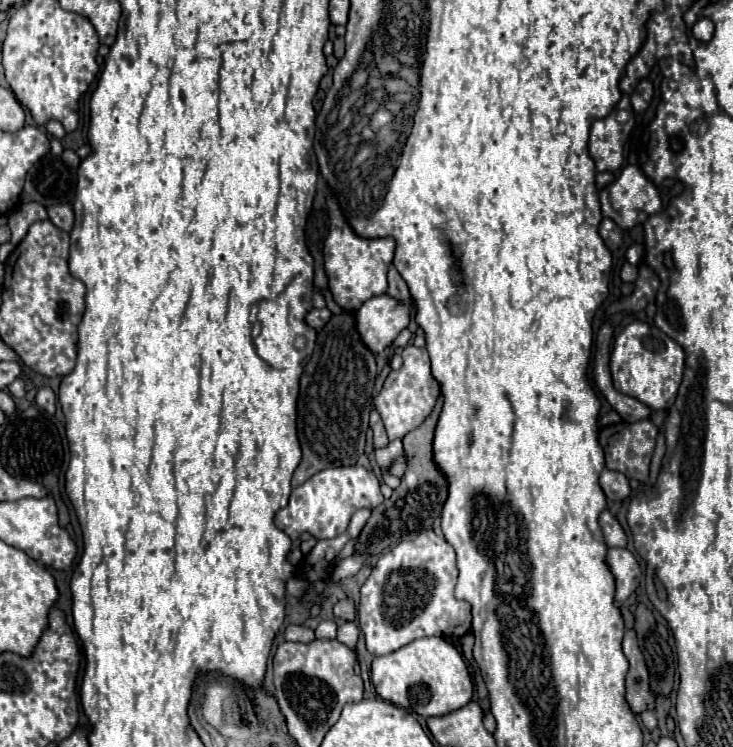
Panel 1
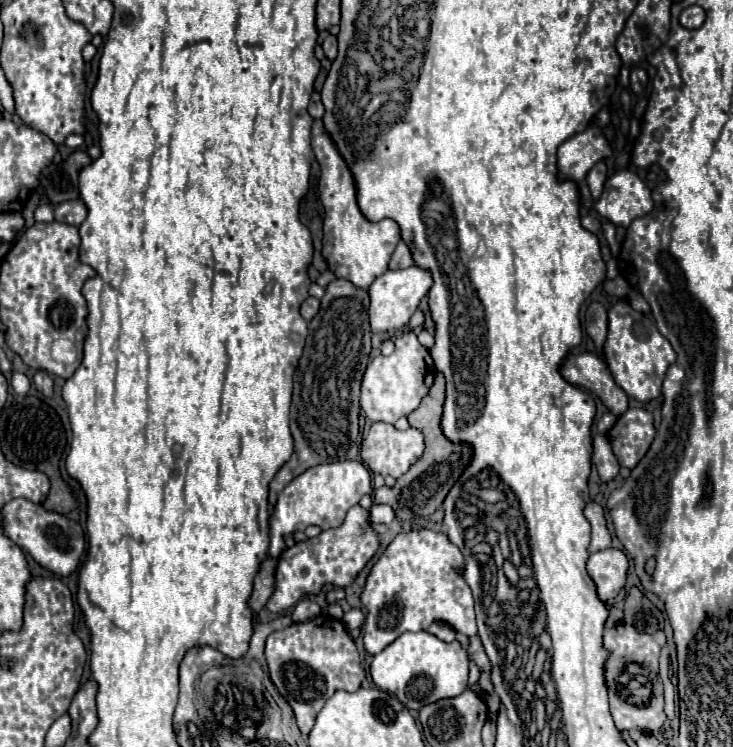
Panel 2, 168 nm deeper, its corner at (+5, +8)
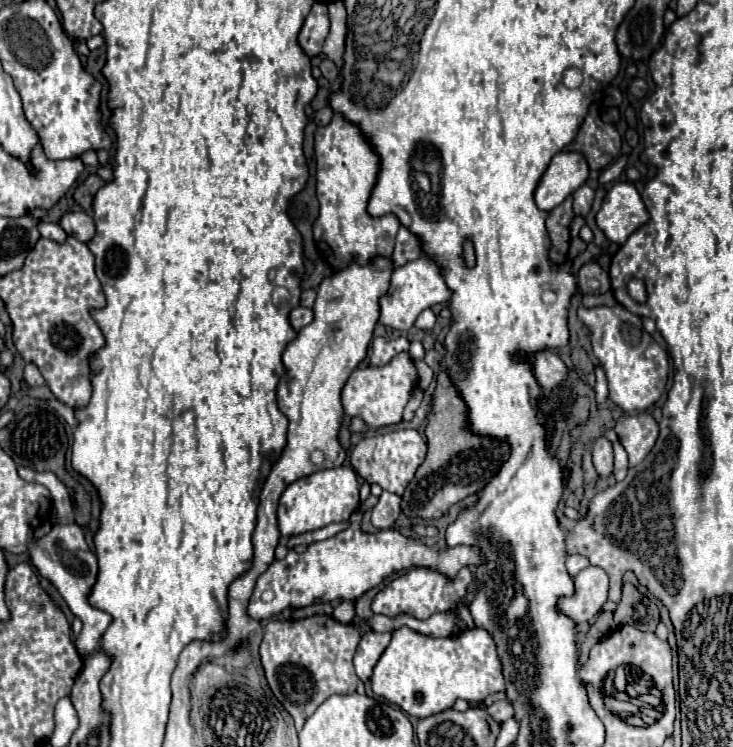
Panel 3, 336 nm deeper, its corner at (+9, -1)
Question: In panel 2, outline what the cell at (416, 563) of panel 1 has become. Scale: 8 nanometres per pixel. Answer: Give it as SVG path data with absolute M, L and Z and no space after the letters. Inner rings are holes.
M430 529L400 533L372 567L362 593L368 615L362 629L366 653L378 655L402 633L424 631L432 621L446 621L468 637L476 635L474 599L462 569L464 555L444 533Z

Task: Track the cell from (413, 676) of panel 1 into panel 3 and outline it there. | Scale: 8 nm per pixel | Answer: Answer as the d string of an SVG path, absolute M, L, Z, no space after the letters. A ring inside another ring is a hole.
M406 626L398 628L374 666L372 692L398 704L406 714L426 718L448 710L458 698L482 702L488 694L504 690L504 676L496 646L486 630L474 628L454 638L422 636Z

